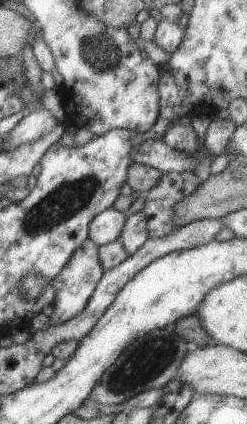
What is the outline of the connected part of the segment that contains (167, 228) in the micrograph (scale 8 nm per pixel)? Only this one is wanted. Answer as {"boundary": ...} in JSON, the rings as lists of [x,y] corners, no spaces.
{"boundary":[[[162,172],[158,185],[144,194],[145,205],[142,205],[148,229],[148,238],[164,237],[172,233],[176,223],[172,223],[172,207],[182,201],[201,182],[192,174],[175,175],[171,172]]]}

